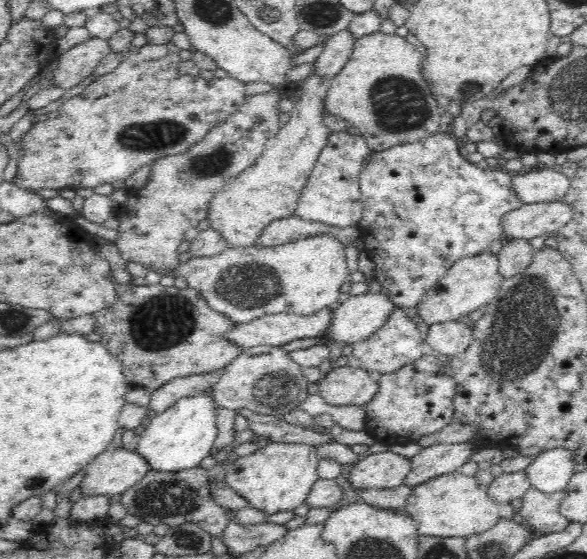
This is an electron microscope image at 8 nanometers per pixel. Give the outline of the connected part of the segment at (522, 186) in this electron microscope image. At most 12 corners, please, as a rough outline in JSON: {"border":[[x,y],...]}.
{"border":[[543,166],[514,173],[523,204],[556,202],[571,179]]}

